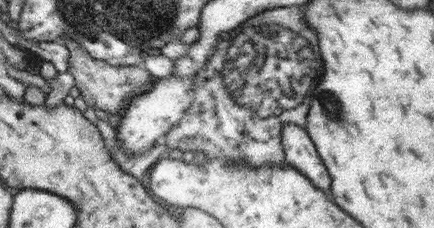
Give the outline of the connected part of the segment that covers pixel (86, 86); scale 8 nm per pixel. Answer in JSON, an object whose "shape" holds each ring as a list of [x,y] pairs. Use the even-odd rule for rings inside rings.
{"shape":[[[66,35],[58,42],[63,42],[70,52],[67,72],[74,76],[75,86],[77,86],[87,106],[100,108],[106,113],[118,114],[120,110],[126,108],[133,96],[146,92],[146,88],[154,80],[154,78],[150,78],[151,74],[144,66],[114,65],[102,58],[95,58],[82,44]]]}

